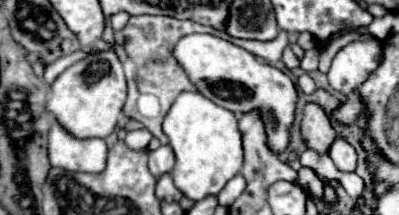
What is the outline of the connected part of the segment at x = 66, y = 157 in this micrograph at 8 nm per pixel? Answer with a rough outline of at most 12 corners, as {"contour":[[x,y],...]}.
{"contour":[[53,122],[51,166],[69,172],[105,170],[105,140],[77,140]]}

